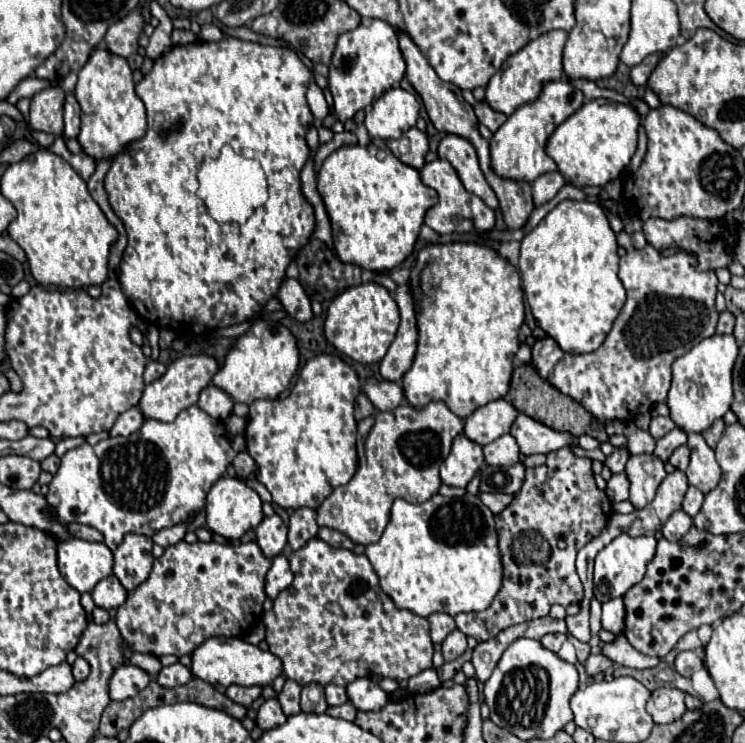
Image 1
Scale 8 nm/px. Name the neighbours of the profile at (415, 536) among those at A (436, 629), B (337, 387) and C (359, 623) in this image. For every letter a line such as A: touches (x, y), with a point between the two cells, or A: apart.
A: touches (441, 612)
B: apart
C: touches (387, 593)

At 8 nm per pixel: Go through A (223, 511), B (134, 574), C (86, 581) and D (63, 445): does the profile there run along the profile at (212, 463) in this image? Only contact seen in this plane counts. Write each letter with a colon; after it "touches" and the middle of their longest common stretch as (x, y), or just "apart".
A: touches (210, 488)
B: touches (131, 533)
C: touches (108, 546)
D: touches (72, 448)

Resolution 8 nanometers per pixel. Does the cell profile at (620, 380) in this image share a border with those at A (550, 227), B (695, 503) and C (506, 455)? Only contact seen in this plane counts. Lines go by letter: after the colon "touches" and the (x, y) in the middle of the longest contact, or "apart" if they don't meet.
A: touches (611, 327)
B: apart
C: apart

